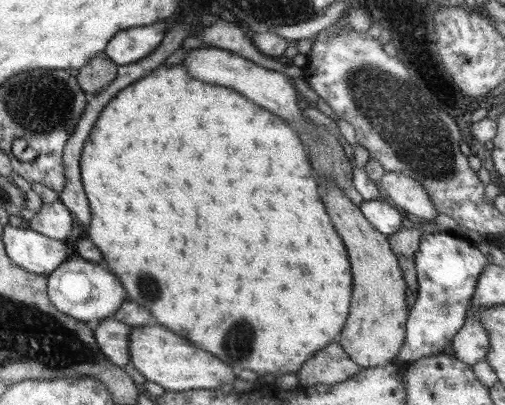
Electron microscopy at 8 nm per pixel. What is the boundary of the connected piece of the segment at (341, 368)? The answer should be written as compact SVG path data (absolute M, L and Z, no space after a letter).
M336 341L335 344L328 344L323 350L316 352L295 374L300 381L300 388L304 388L340 384L360 370L363 367L353 362Z

